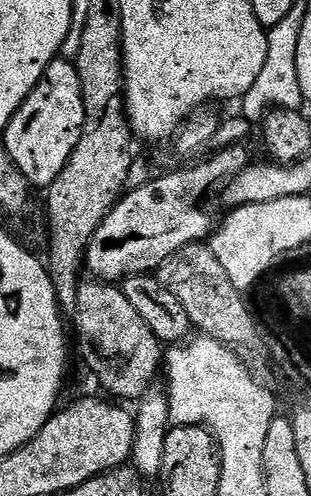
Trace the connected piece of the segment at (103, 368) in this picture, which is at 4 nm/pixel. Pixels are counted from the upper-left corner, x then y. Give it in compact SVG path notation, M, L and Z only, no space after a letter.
M104 281L82 282L77 288L77 339L89 371L110 391L110 396L140 400L149 394L157 374L163 371L162 340L147 329L147 321L127 301L120 286Z

